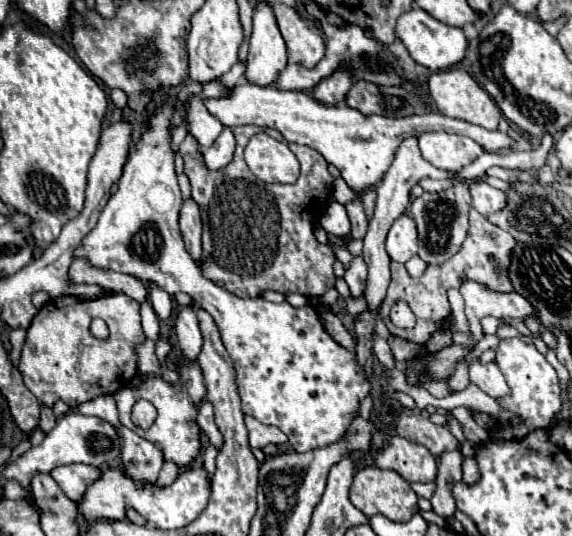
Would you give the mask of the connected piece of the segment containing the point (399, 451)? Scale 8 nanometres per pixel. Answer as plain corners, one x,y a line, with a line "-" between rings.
388,435
388,441
376,453
376,465
400,473
408,483
428,483
436,479
434,455
426,447
398,435

